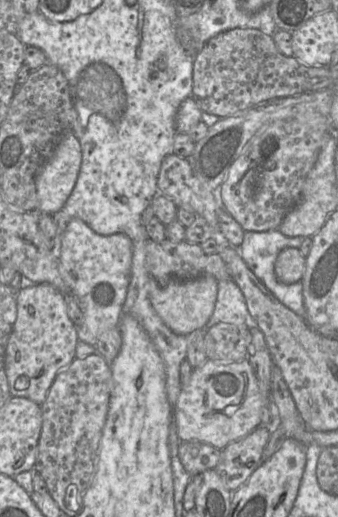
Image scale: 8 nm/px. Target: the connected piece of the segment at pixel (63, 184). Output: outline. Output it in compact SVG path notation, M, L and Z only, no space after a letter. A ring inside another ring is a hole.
M73 132L64 133L35 178L38 199L37 211L39 213L55 214L62 209L76 184L81 162L82 151L79 139Z

